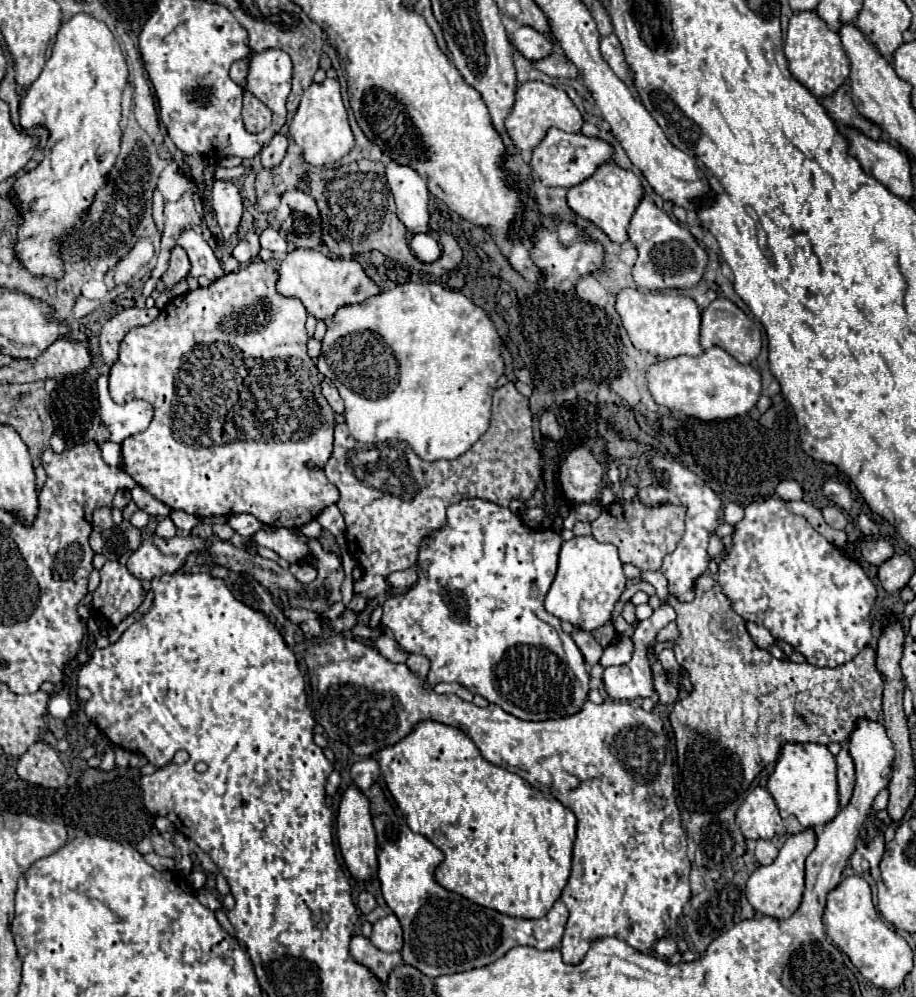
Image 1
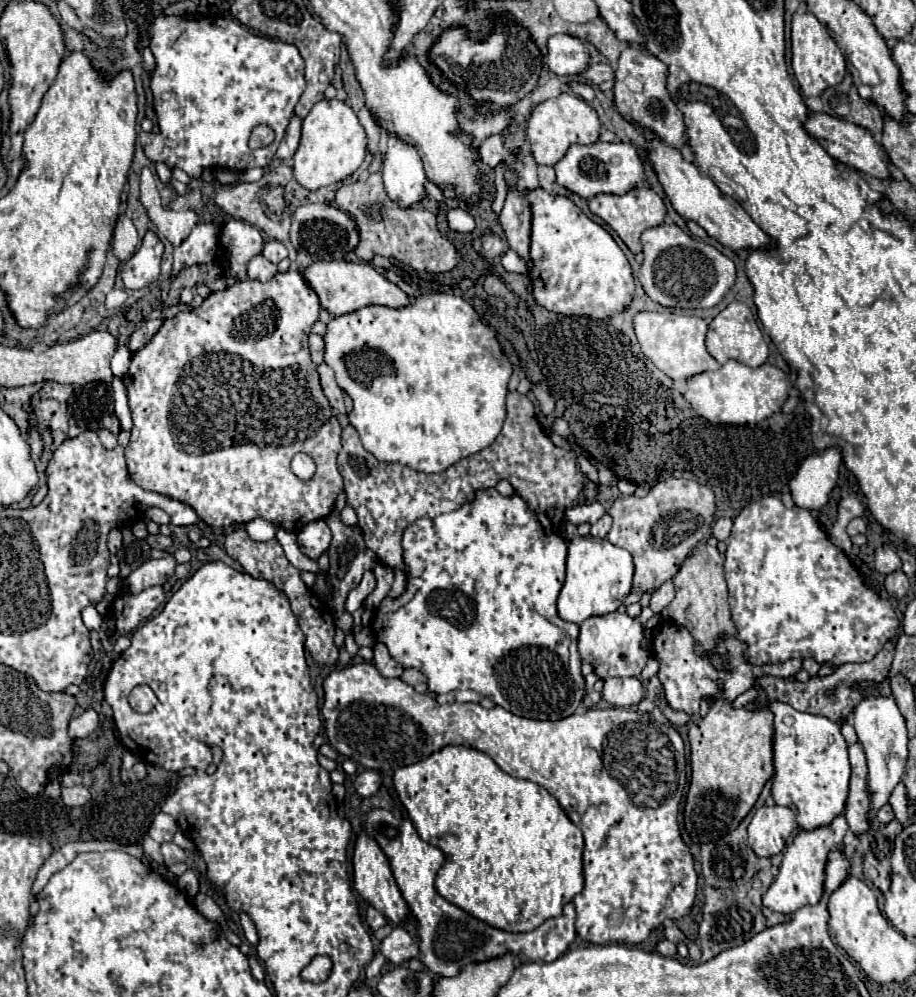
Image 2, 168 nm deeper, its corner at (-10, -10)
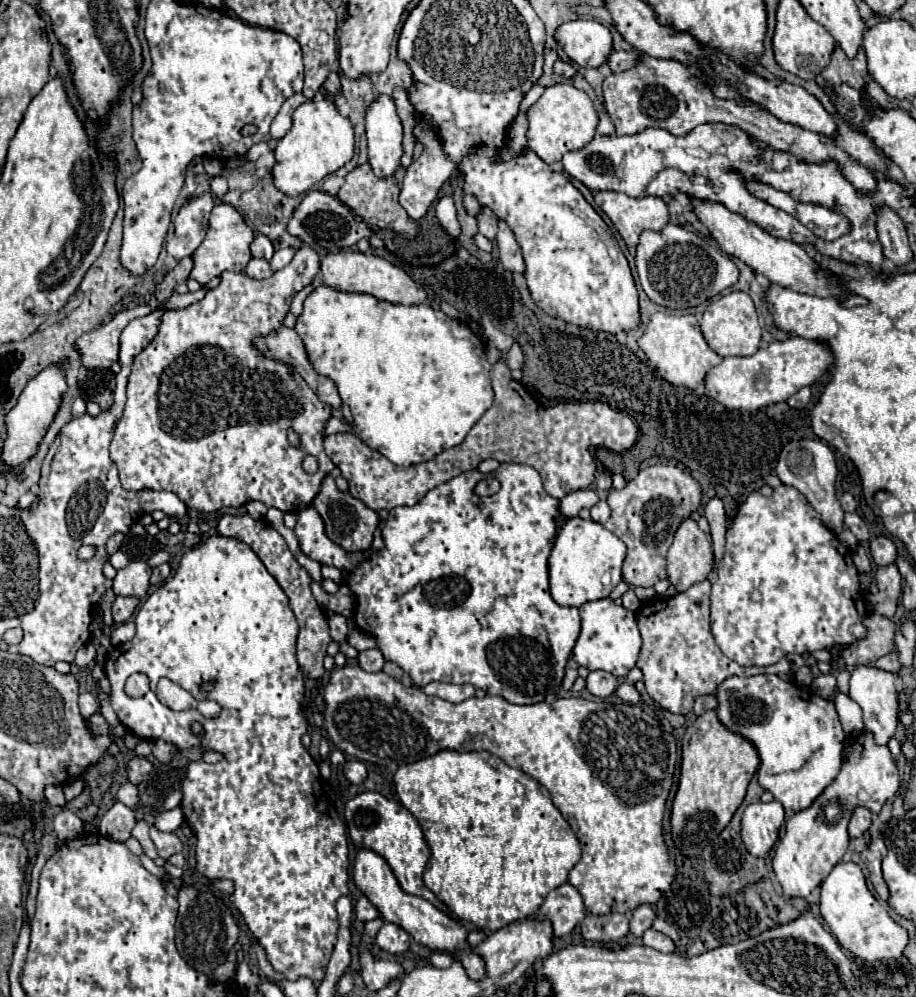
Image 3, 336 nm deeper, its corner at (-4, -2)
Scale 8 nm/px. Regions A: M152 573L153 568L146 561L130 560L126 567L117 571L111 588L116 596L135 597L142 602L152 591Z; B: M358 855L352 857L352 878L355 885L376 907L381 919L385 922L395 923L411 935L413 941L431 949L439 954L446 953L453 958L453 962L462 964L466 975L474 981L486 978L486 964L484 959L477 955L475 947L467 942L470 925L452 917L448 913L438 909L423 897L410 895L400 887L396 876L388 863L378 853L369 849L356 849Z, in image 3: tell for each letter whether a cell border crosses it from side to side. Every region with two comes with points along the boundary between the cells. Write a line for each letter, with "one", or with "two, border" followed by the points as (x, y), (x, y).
A: one
B: one

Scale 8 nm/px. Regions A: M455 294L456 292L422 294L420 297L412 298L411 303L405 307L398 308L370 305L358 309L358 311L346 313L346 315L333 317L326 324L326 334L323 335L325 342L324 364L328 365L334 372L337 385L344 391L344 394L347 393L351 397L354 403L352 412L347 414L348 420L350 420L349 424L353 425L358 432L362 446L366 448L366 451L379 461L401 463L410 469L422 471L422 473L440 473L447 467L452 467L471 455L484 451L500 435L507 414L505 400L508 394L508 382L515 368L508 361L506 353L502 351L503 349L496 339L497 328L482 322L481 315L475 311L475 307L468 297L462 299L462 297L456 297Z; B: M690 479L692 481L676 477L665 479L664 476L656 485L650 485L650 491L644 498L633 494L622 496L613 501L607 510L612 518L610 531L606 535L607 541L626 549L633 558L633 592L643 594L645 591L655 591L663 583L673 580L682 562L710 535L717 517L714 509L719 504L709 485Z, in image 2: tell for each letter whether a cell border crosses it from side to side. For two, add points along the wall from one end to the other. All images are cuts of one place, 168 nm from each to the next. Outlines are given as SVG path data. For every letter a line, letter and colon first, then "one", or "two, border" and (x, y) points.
A: one
B: one

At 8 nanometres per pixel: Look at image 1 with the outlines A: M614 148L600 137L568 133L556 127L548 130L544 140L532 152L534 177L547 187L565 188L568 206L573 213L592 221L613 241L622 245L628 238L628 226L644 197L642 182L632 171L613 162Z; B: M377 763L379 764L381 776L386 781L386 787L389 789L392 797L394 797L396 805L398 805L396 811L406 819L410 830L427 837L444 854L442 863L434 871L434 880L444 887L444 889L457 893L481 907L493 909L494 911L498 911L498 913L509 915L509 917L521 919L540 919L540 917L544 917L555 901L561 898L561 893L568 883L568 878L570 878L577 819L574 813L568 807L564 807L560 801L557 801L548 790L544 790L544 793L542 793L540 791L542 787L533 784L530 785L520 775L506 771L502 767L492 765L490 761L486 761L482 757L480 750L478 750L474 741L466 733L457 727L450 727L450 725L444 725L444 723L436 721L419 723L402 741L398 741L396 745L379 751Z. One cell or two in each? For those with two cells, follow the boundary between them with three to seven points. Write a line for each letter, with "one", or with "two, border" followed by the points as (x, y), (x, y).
A: two, border (611, 161), (606, 161), (590, 176), (566, 189)
B: one

